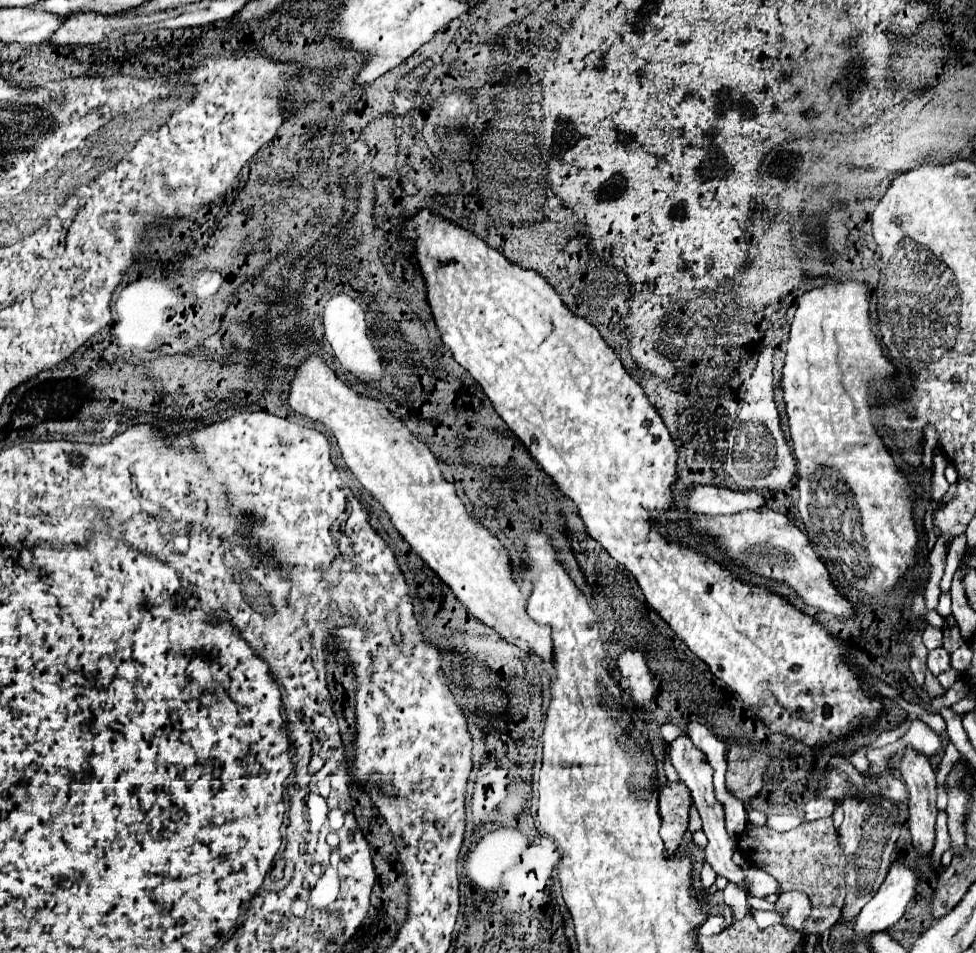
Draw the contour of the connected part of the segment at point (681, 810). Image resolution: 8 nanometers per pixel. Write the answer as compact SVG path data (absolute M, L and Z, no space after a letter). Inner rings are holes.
M684 781L664 783L660 787L658 795L658 813L662 819L660 835L664 841L664 853L668 857L674 857L680 847L680 841L688 829L690 809L692 809L692 797Z

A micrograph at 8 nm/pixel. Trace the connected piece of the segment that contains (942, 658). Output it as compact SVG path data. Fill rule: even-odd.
M937 648L934 651L928 653L928 669L934 673L934 675L940 675L948 669L952 669L952 663L950 663L950 654L944 648Z

